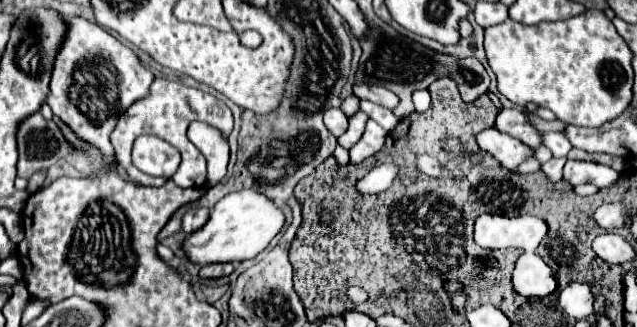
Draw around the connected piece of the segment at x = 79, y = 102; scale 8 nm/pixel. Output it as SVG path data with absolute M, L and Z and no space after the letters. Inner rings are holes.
M71 16L63 20L67 24L67 30L53 60L47 104L51 106L53 114L57 114L65 124L69 124L85 140L91 140L93 146L101 148L107 162L115 164L109 134L113 132L119 116L133 102L149 94L149 86L153 84L155 76L141 64L133 50L123 46L99 24L89 22L81 16ZM109 106L117 108L117 114L109 114ZM85 114L91 114L91 120L85 118Z

